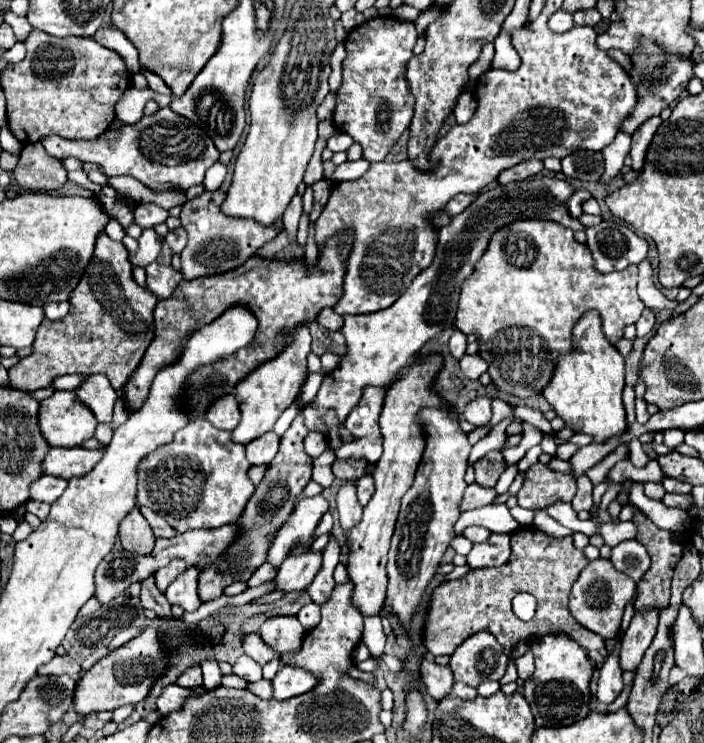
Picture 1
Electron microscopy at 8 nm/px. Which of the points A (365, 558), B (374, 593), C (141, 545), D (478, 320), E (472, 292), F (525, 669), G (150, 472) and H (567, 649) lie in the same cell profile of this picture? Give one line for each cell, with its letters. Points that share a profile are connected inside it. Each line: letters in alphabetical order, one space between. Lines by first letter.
A B
C
D E
F
G
H

